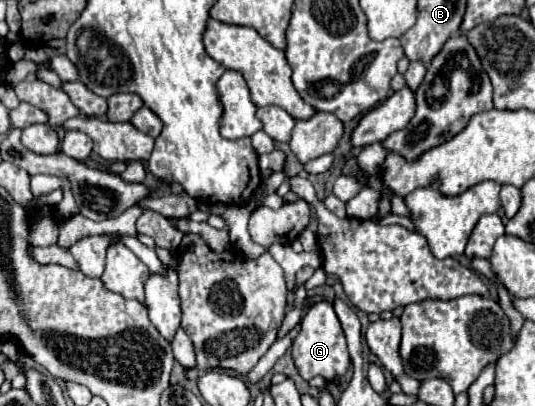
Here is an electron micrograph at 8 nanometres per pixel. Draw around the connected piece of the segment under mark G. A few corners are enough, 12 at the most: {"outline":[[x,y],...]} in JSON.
{"outline":[[314,303],[292,343],[298,373],[328,383],[350,369],[334,307]]}

